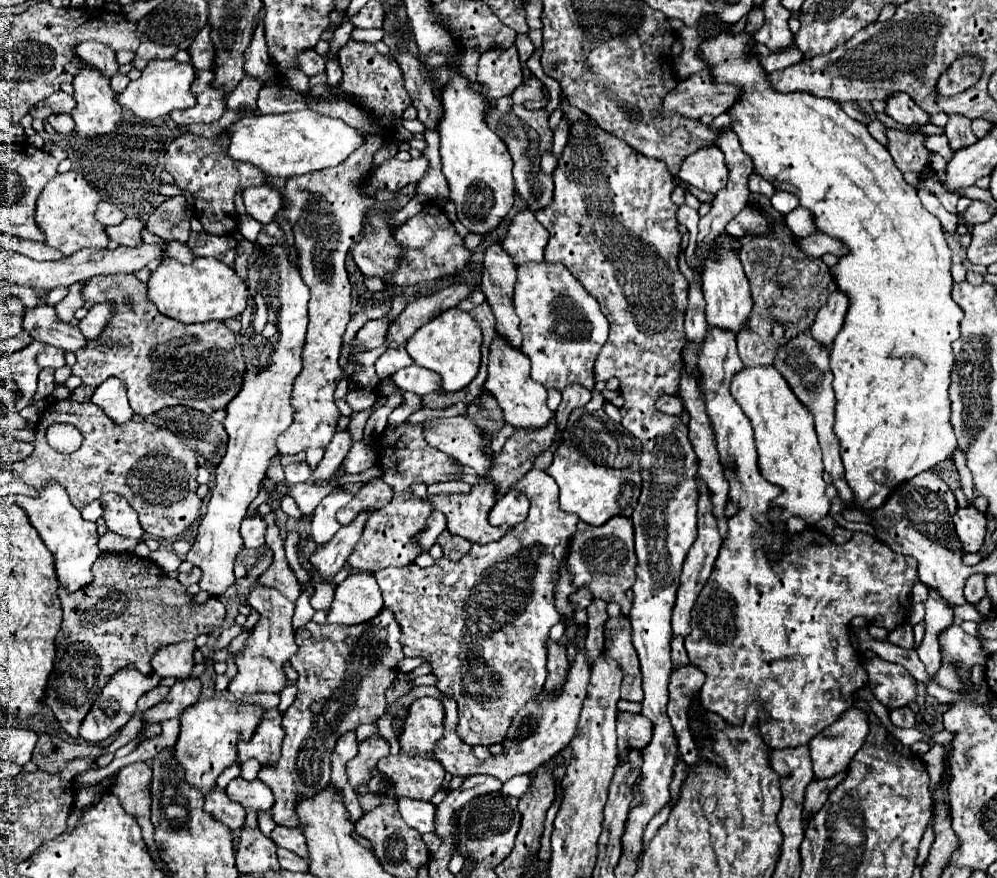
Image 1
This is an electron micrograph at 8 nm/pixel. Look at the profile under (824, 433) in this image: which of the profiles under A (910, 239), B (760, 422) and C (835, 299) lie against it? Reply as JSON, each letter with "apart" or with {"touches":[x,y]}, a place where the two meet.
{"A":{"touches":[833,431]},"B":{"touches":[809,412]},"C":{"touches":[816,340]}}

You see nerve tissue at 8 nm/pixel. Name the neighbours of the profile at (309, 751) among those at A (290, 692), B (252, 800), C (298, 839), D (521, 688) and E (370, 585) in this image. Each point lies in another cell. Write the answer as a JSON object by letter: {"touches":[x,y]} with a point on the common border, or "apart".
{"A":{"touches":[293,699]},"B":{"touches":[270,789]},"C":{"touches":[289,827]},"D":{"touches":[399,628]},"E":{"touches":[355,624]}}

